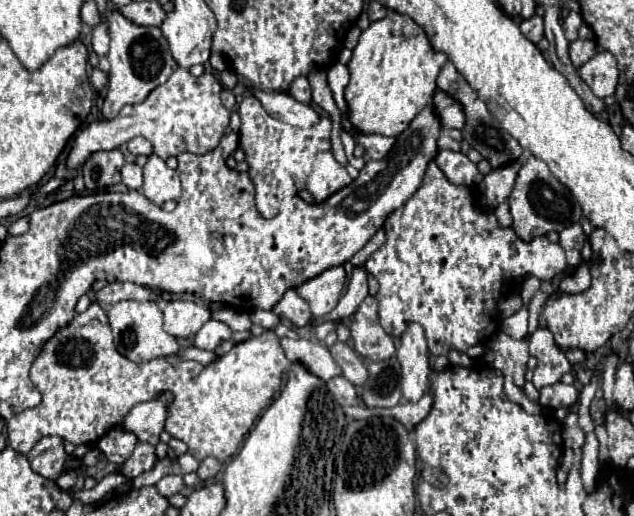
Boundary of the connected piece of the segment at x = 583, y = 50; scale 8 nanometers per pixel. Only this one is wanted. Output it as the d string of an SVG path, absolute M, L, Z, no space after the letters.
M578 39L570 43L570 59L576 67L584 65L596 53L596 43L590 39Z

